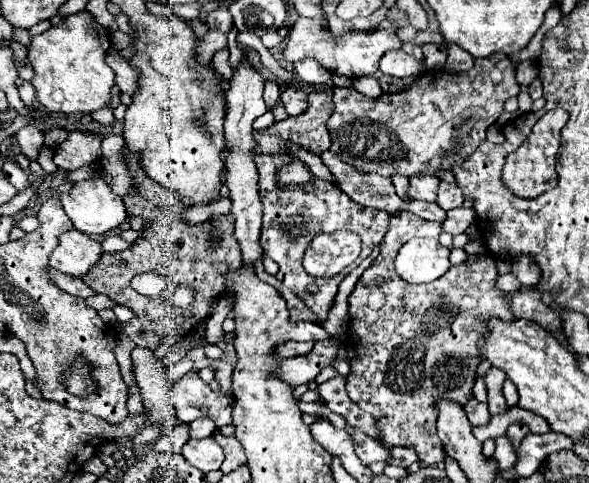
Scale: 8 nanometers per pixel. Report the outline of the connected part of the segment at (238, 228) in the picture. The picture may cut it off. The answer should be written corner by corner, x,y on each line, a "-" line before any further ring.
243,57
241,63
235,69
235,75
229,83
229,89
225,93
227,99
227,109
225,109
225,165
227,165
227,175
225,183
229,187
229,197
231,197
231,213
235,215
235,239
241,245
243,261
247,265
253,265
255,259
263,255
261,245
259,245
259,233
261,233
261,215
263,215
263,205
259,199
259,175
257,167
253,161
253,147
257,147
257,141
253,139
253,121
261,117
267,107
263,101
263,83
265,79
257,69
251,67
249,59

